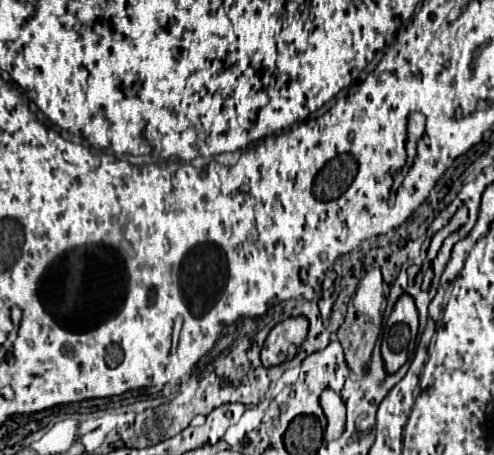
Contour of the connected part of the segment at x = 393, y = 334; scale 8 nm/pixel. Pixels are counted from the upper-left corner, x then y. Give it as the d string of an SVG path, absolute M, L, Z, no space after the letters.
M404 293L394 305L382 337L382 357L386 363L386 371L394 373L404 361L416 351L416 337L418 337L418 309L414 299Z

